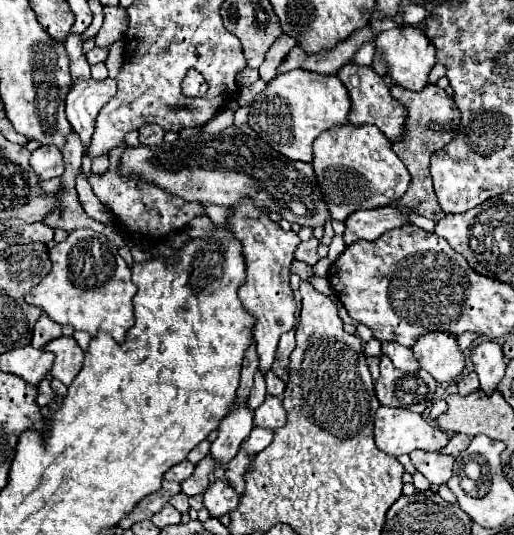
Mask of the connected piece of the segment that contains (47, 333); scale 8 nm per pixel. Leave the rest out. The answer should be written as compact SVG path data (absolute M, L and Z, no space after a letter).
M43 314L37 324L35 324L35 330L33 330L33 340L31 340L31 346L33 348L43 348L49 340L57 338L57 336L73 336L73 328L69 326L61 326L57 322L53 322L47 314Z

